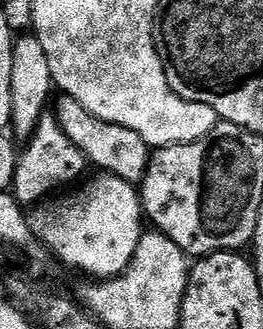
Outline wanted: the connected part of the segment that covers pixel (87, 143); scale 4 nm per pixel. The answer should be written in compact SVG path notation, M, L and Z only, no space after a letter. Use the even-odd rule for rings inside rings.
M61 94L56 97L56 100L57 121L63 126L67 138L71 138L75 146L79 146L86 161L92 167L94 164L102 173L122 176L128 184L140 185L141 179L147 174L151 145L143 138L139 138L135 130L127 130L127 126L119 126L111 122L103 122L103 118L95 118L95 114L91 114L82 104L75 102L75 98Z

